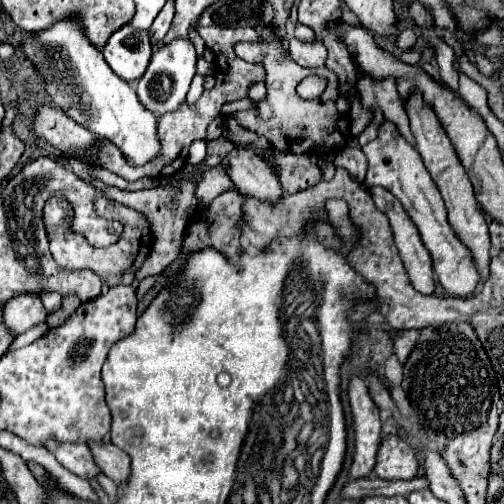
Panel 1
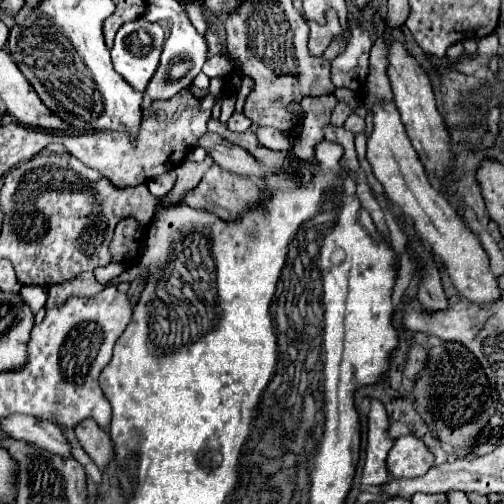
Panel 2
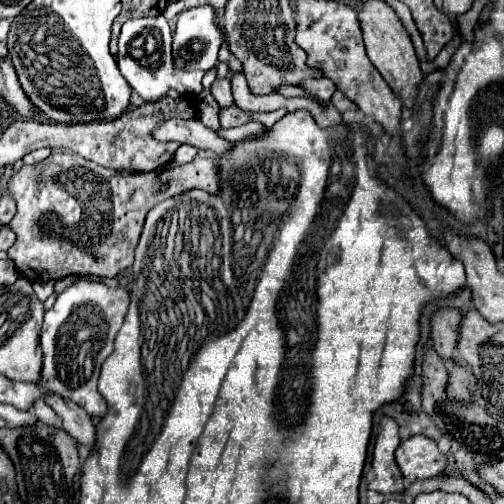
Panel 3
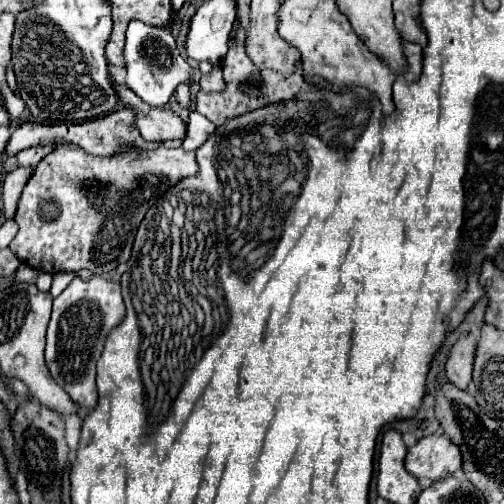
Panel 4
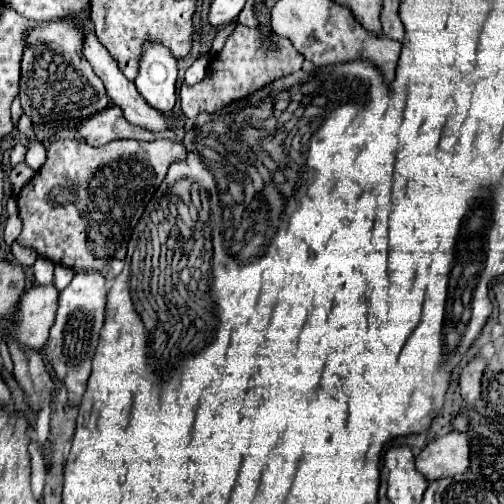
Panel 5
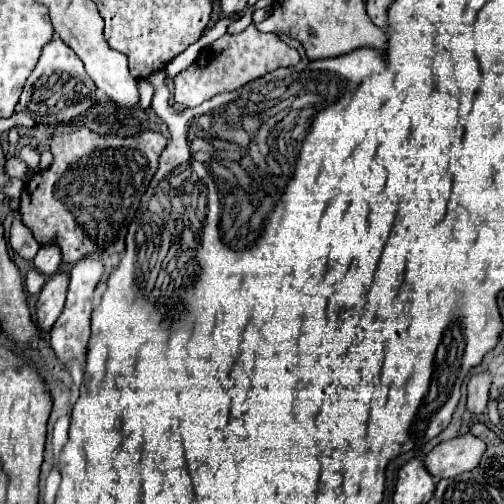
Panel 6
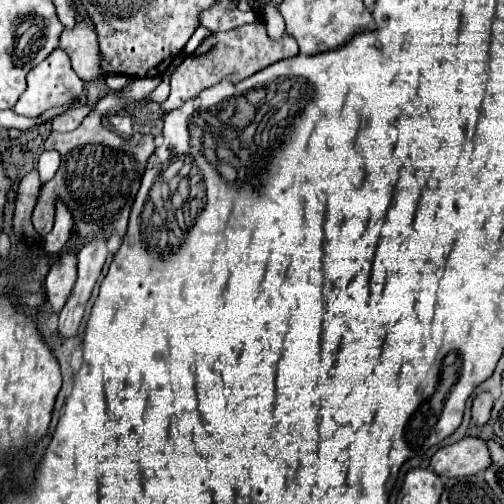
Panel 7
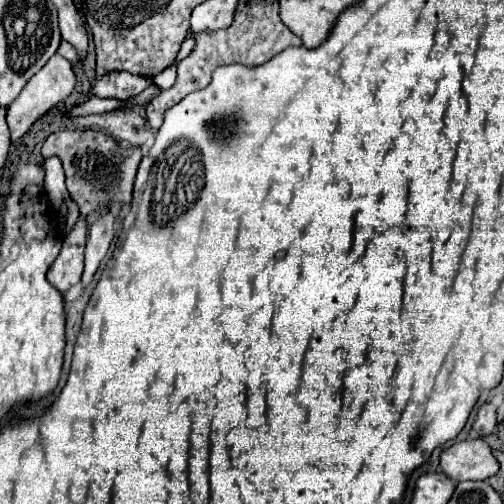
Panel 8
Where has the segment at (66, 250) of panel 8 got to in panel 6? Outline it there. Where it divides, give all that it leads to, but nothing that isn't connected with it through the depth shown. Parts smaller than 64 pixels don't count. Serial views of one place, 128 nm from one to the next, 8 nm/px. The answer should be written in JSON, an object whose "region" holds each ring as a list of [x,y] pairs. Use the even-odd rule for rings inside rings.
{"region":[[[56,274],[46,280],[36,302],[36,324],[42,332],[50,332],[56,318],[60,316],[68,290],[68,274]]]}

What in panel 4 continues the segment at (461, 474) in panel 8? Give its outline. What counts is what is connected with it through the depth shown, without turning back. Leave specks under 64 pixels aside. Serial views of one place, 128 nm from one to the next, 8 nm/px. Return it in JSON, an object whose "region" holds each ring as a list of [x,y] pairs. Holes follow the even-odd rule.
{"region":[[[432,434],[420,438],[412,448],[408,448],[404,466],[414,478],[428,478],[434,482],[452,476],[462,466],[462,456],[448,436]]]}

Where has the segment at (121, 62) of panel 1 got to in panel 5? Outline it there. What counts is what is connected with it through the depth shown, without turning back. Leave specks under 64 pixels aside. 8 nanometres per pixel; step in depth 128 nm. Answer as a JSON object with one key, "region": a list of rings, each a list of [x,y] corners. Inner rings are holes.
{"region":[[[144,40],[138,76],[134,80],[140,96],[160,112],[170,112],[176,98],[178,58],[158,40]]]}

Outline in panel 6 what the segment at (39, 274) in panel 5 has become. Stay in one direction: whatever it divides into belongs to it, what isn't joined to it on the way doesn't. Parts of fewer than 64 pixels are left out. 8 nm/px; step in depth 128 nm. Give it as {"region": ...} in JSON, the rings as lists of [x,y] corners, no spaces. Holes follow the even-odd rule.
{"region":[[[42,246],[34,258],[34,266],[44,276],[54,276],[60,268],[60,250],[56,246]]]}

